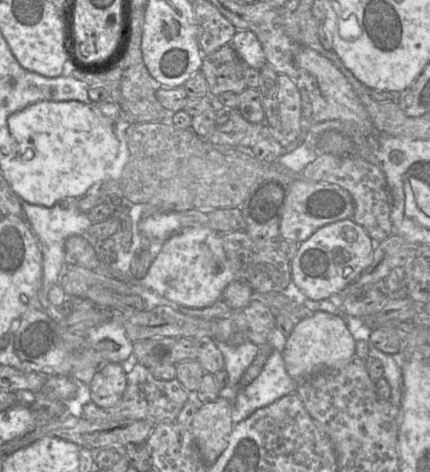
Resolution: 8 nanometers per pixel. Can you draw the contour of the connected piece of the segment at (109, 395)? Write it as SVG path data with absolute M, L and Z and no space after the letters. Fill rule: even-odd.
M104 363L86 386L88 401L101 408L115 406L122 398L127 373L119 363Z

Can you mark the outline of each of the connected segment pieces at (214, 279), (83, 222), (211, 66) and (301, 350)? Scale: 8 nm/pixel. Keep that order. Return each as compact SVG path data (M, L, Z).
M192 227L180 229L162 244L140 284L176 304L205 308L221 299L226 286L234 280L220 234L207 227Z
M19 199L24 210L24 219L27 221L40 245L43 256L43 279L42 293L47 293L52 286L57 284L60 279L60 273L66 258L65 241L72 235L85 235L92 225L87 213L82 212L78 208L62 208L59 204L52 207L45 207L26 202Z
M226 44L211 54L203 55L200 71L206 78L210 95L217 97L227 91L236 94L244 91L248 67L232 45Z
M317 311L294 325L281 354L287 373L299 384L322 370L347 365L356 355L356 341L341 317Z

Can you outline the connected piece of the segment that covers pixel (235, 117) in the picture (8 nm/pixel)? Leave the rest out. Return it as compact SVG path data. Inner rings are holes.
M232 110L228 121L223 125L217 125L216 132L212 138L208 139L208 142L234 148L252 148L264 126L268 126L266 116L260 123L252 123L247 121L237 110Z

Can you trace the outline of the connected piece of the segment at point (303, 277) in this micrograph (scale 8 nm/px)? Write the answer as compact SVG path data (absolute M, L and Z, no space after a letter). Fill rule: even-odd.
M352 219L340 220L317 229L300 243L290 262L291 279L310 300L328 300L339 293L372 262L373 241Z

